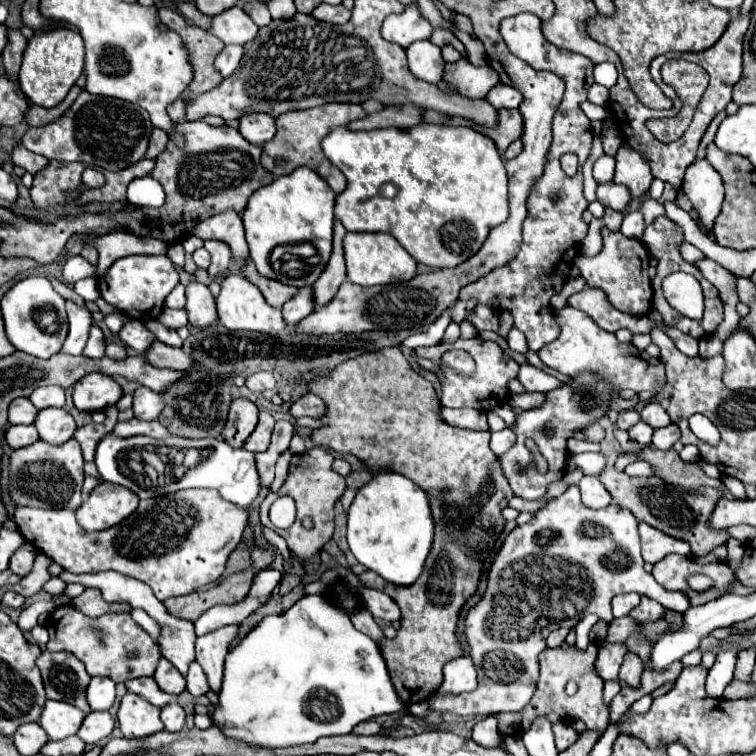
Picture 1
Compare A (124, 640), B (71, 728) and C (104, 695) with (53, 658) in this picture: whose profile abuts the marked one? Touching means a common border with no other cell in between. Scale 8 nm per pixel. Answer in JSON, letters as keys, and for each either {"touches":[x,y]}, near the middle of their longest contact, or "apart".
{"A":{"touches":[74,655]},"B":{"touches":[68,703]},"C":{"touches":[86,695]}}

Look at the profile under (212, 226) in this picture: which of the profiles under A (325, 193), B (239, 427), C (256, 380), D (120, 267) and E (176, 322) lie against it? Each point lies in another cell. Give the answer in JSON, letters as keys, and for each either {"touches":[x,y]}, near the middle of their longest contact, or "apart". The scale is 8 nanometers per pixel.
{"A":{"touches":[244,236]},"B":"apart","C":"apart","D":"apart","E":"apart"}

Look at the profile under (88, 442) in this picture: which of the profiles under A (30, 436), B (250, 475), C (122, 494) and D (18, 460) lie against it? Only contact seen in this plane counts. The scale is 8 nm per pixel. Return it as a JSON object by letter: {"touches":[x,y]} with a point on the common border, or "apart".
{"A":"apart","B":{"touches":[98,442]},"C":"apart","D":{"touches":[80,447]}}

